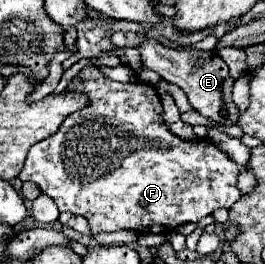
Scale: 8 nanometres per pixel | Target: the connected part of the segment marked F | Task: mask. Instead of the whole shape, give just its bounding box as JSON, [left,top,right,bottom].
[20,66,240,236]

